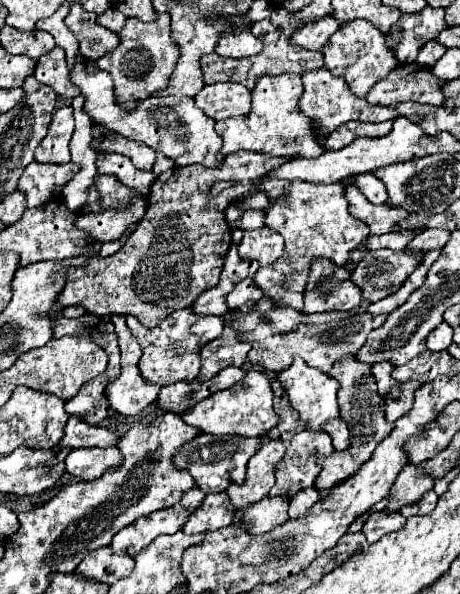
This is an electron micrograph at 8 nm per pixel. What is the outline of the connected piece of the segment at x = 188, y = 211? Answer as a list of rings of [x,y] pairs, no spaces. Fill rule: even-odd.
[[[240,150],[226,156],[220,168],[192,164],[160,174],[146,196],[146,214],[136,224],[132,236],[128,236],[128,244],[114,256],[88,260],[86,268],[70,268],[56,312],[74,304],[92,316],[132,314],[146,328],[154,328],[174,310],[190,306],[198,294],[216,286],[222,272],[222,258],[232,244],[230,226],[224,218],[226,206],[284,162],[284,158]],[[220,180],[234,184],[210,196],[212,184]]]

